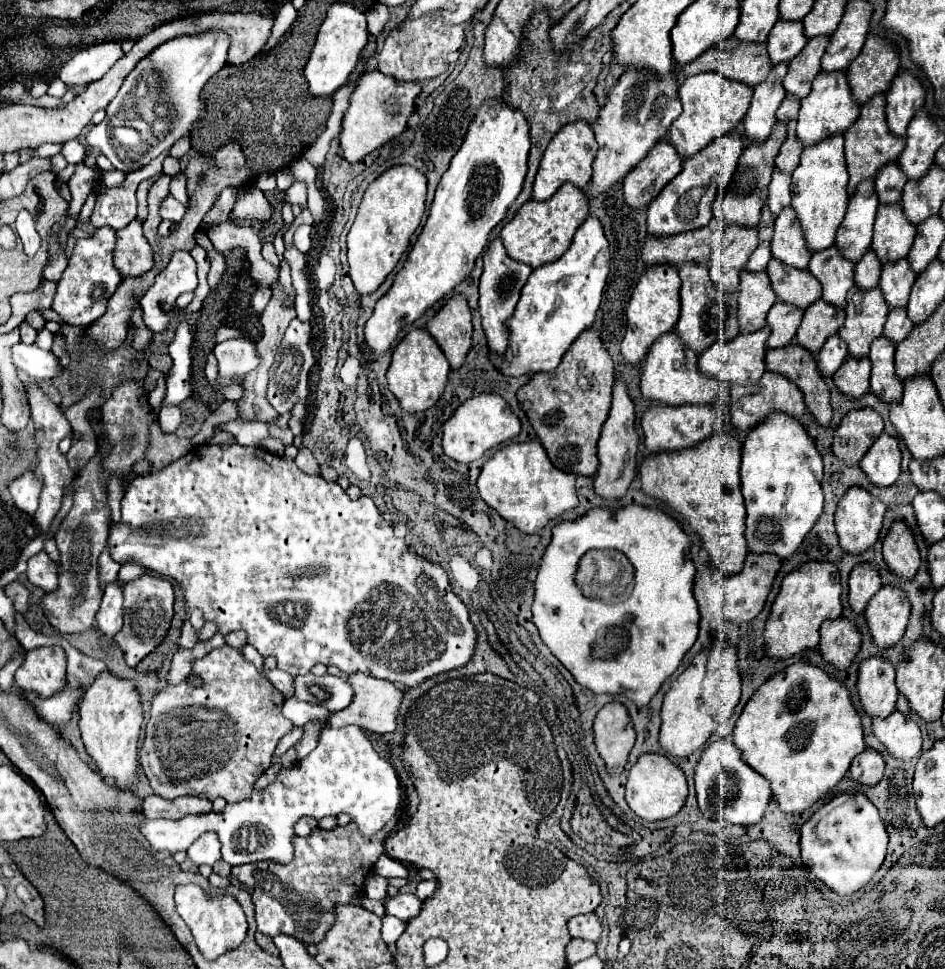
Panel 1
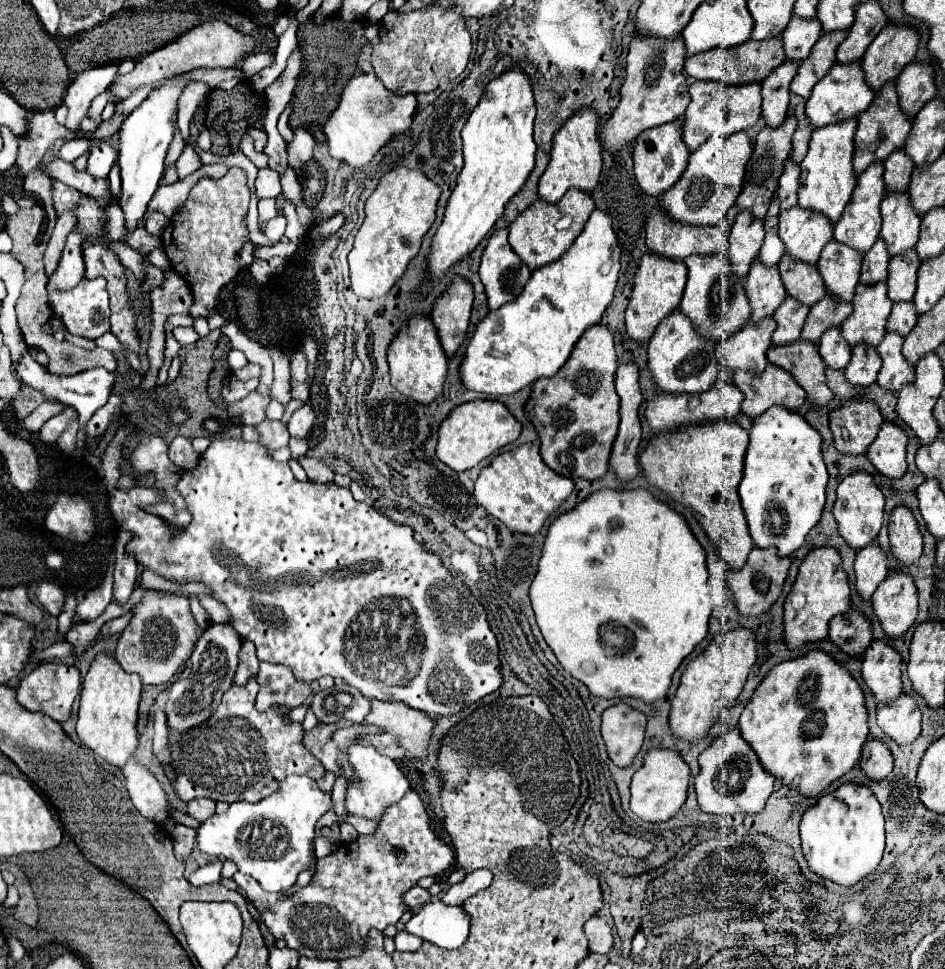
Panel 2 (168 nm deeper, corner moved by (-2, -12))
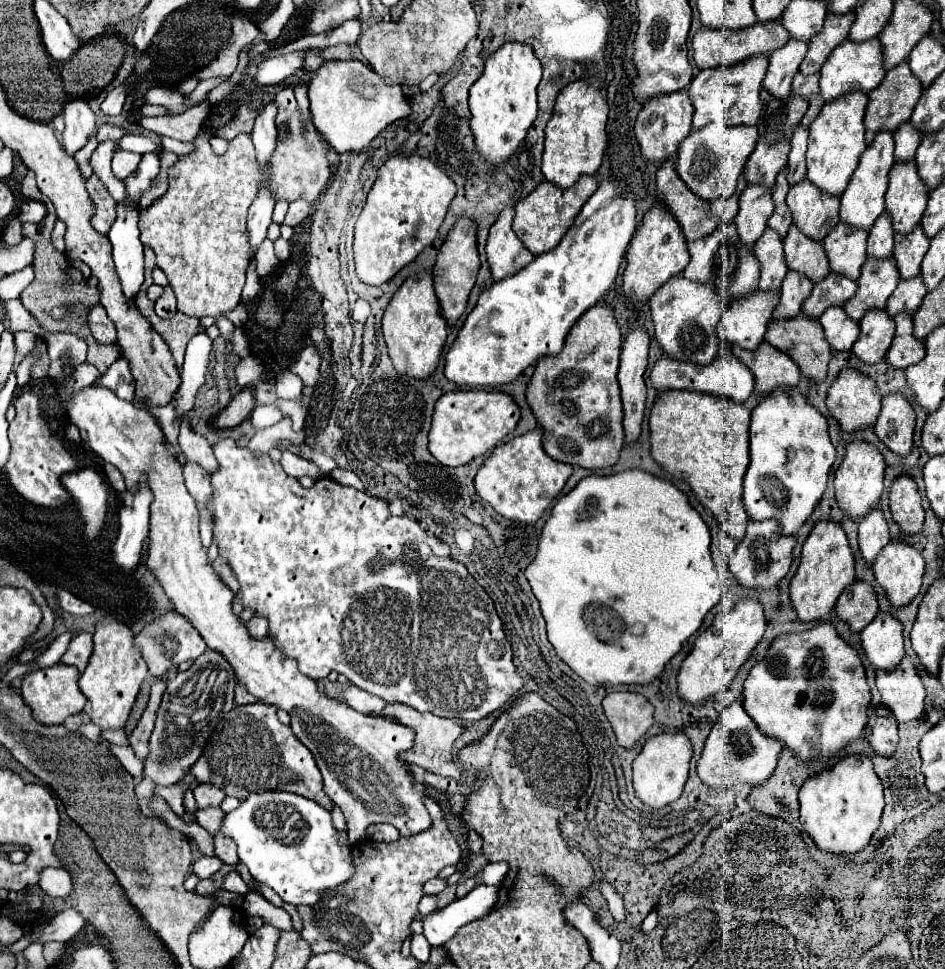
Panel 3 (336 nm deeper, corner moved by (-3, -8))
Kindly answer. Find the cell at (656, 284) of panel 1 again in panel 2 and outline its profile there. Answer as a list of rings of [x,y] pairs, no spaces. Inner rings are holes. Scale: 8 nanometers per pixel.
[[[645,254],[641,258],[641,264],[635,274],[635,286],[631,294],[631,302],[625,310],[625,326],[627,336],[635,342],[649,342],[655,334],[655,328],[671,314],[681,302],[683,290],[685,290],[685,278],[687,278],[687,266],[683,262],[659,258]]]

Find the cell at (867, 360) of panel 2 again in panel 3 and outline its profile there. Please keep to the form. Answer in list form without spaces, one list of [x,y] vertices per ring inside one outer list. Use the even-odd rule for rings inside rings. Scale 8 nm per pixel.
[[[868,310],[860,320],[860,336],[852,346],[852,352],[864,364],[876,364],[884,360],[892,338],[894,338],[896,324],[886,310]]]

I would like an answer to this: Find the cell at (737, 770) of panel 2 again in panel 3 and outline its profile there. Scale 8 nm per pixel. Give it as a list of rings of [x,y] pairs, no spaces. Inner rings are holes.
[[[742,696],[726,706],[720,720],[710,730],[710,736],[706,740],[706,746],[702,750],[702,756],[698,760],[698,776],[704,784],[710,788],[726,788],[736,782],[758,786],[770,778],[770,774],[776,768],[778,754],[782,750],[782,744],[778,738],[766,736],[758,730],[756,722],[748,716],[748,712],[742,706]]]

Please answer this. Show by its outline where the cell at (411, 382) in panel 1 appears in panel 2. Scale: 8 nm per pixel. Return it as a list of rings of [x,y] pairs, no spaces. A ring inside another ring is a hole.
[[[413,316],[395,336],[387,352],[391,384],[403,396],[427,406],[431,404],[443,390],[443,382],[447,378],[447,356],[441,348],[435,326],[427,316]]]

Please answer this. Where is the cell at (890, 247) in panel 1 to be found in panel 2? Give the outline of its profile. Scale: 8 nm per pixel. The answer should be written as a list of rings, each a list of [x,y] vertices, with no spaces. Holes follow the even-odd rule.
[[[907,192],[887,194],[887,198],[881,202],[881,216],[881,240],[885,242],[889,256],[901,256],[907,250],[915,248],[919,240],[921,218],[915,214],[915,210],[911,210]]]

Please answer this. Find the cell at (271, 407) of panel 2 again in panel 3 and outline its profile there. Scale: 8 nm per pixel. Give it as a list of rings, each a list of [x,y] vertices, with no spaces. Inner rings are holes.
[[[264,404],[256,406],[252,411],[252,418],[250,418],[252,424],[254,424],[256,428],[268,428],[268,426],[274,426],[276,422],[280,422],[280,420],[282,420],[282,412],[276,408],[272,408],[273,407],[264,407]]]

